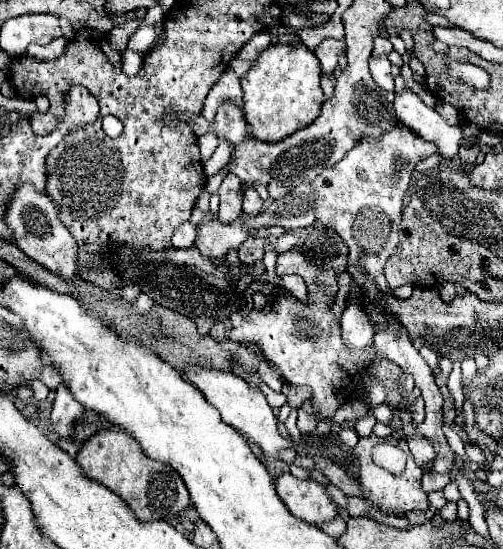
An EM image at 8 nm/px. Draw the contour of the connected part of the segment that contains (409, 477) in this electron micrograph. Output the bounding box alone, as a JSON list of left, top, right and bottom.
[355,436,429,514]

